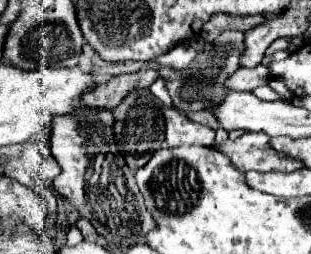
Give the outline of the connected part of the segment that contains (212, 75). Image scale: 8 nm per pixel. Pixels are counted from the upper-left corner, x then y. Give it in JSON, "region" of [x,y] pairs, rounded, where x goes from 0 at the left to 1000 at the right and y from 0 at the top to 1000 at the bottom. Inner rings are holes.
{"region":[[[723,118],[711,126],[685,173],[678,173],[678,197],[659,197],[659,205],[640,205],[633,228],[588,276],[563,276],[550,260],[531,260],[518,276],[518,299],[531,315],[531,339],[537,339],[537,362],[556,394],[556,417],[601,449],[601,441],[640,441],[640,433],[678,433],[691,425],[698,409],[717,402],[717,378],[730,370],[730,339],[717,315],[730,315],[749,283],[762,283],[775,268],[768,252],[768,228],[781,213],[781,157],[788,157],[788,134],[781,126],[762,126],[762,118]]]}

